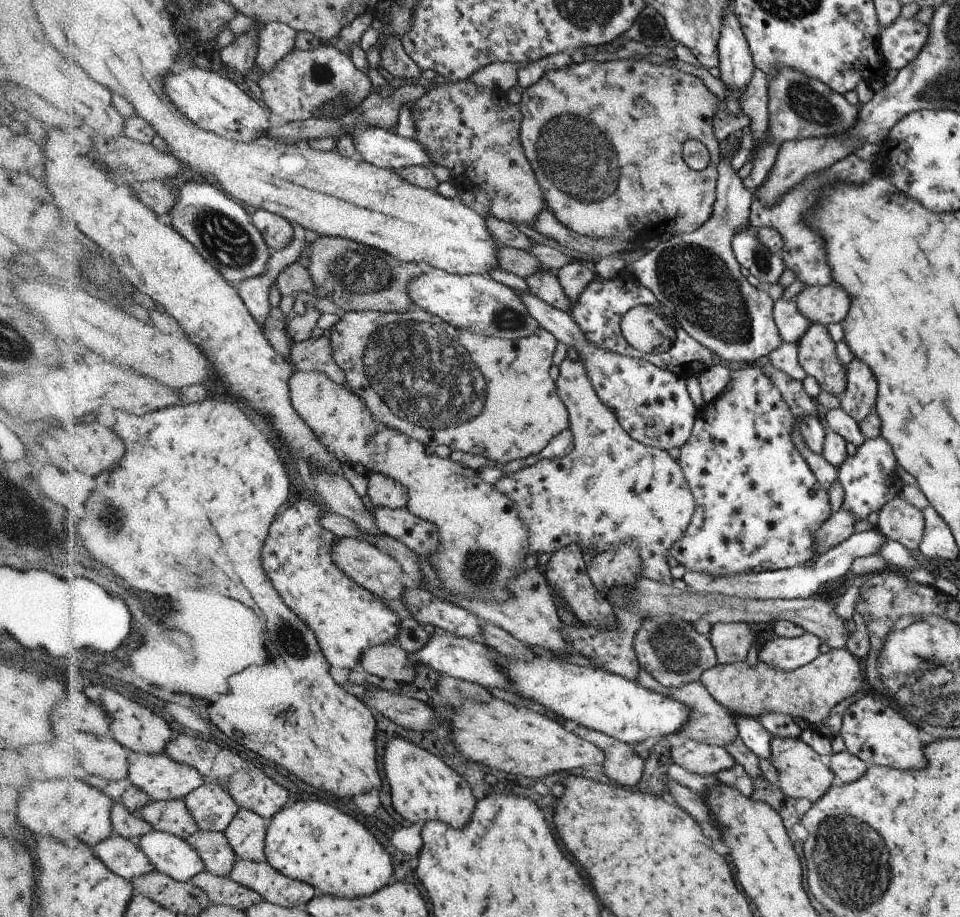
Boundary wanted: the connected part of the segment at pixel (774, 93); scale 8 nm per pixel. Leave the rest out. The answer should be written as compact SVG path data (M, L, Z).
M788 67L777 69L774 75L769 76L769 120L768 134L771 136L769 142L758 148L758 152L754 155L753 171L747 179L744 179L744 186L754 192L768 176L772 165L775 163L778 149L784 141L799 141L802 139L820 139L824 137L839 137L847 133L857 122L861 112L862 103L850 104L843 94L838 94L829 86L826 86L818 79L813 79L802 74L800 71Z

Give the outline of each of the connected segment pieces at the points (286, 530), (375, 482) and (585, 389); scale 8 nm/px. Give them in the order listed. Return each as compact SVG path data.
M317 496L312 500L300 500L292 507L285 507L286 510L274 521L266 541L264 564L273 579L274 586L285 598L286 604L314 629L314 634L318 634L318 638L322 638L321 651L330 666L351 669L359 666L362 654L369 646L397 642L399 619L375 594L355 583L336 566L334 546L338 542L338 536L322 526L321 518L325 516L323 508L324 505L319 502Z
M369 474L367 495L374 507L404 509L408 505L409 490L402 483L383 474Z
M566 357L557 368L556 377L558 377L558 394L561 401L565 403L567 410L569 411L570 430L573 434L573 449L562 458L536 458L530 461L530 463L522 469L506 475L505 477L500 477L494 485L498 491L508 496L508 498L516 504L518 514L520 514L525 525L529 528L530 534L528 538L528 546L525 552L526 557L529 554L540 555L545 552L548 552L548 554L550 554L550 552L554 553L572 543L577 544L583 553L585 553L586 550L594 550L596 556L597 554L611 551L620 543L634 540L635 546L638 547L638 554L641 555L641 562L644 564L641 566L641 574L647 579L652 579L661 583L668 582L668 580L670 580L670 566L668 566L668 562L666 562L668 550L672 549L674 544L685 536L686 529L689 528L690 521L692 521L695 511L695 500L680 463L676 459L671 458L667 450L662 450L661 448L638 442L637 439L630 436L621 423L617 421L616 413L609 406L606 406L606 403L601 401L600 395L597 393L592 380L589 378L588 368L580 358L578 360L572 360Z

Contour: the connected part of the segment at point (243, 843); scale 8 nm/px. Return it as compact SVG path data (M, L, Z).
M241 809L226 833L240 859L250 859L256 862L268 861L269 826L266 817L256 811Z

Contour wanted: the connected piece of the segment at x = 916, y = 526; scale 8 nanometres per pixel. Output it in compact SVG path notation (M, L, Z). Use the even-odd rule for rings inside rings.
M899 496L889 500L879 510L879 521L876 528L887 539L902 543L909 550L919 548L924 532L924 516L918 508L910 506Z

